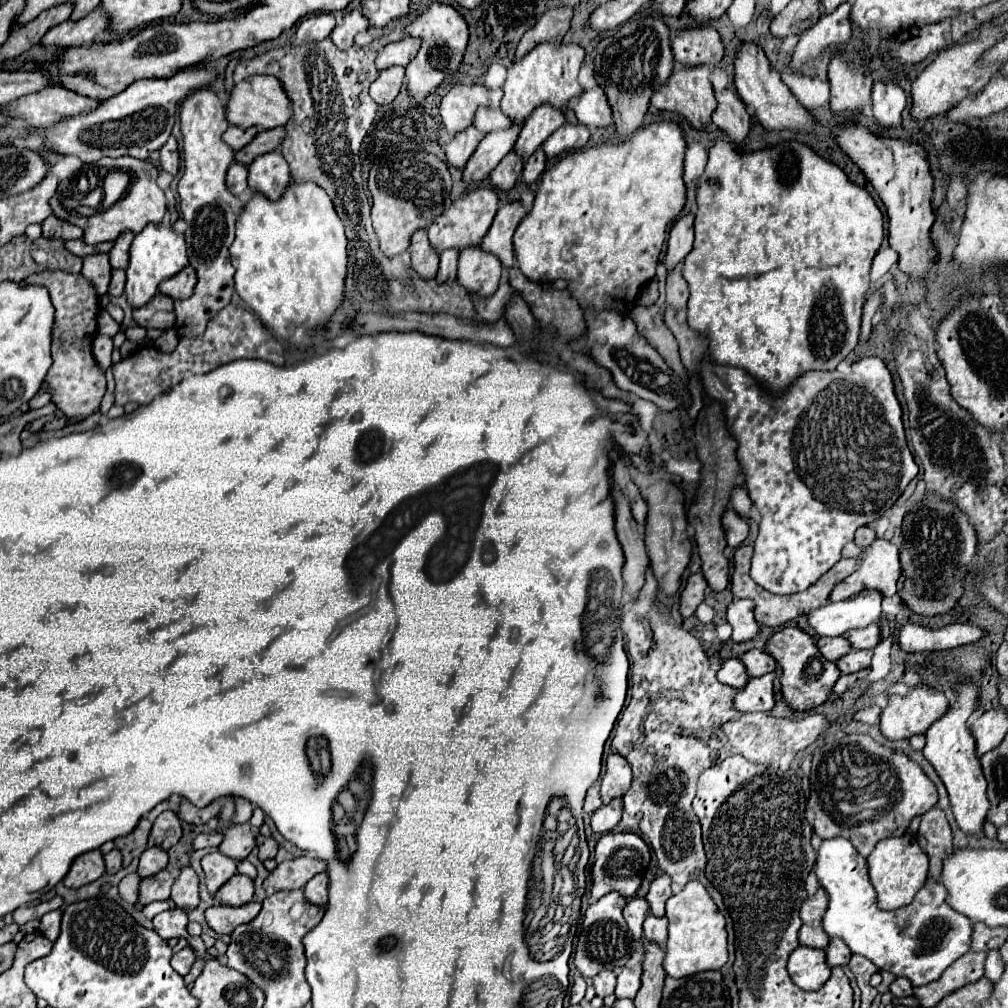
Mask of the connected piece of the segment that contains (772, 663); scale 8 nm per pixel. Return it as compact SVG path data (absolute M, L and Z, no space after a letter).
M748 650L744 656L740 656L740 662L752 678L764 676L776 668L776 660L770 654L764 654L764 650Z

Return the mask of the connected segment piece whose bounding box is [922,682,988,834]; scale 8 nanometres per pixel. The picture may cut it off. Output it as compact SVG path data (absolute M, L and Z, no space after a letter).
M956 682L952 686L952 692L956 696L956 704L948 706L948 710L946 710L948 714L942 714L926 730L926 734L924 734L926 746L922 752L924 752L926 760L930 760L930 764L934 766L934 770L938 772L938 776L942 778L942 782L948 790L952 812L956 816L958 826L966 834L978 834L978 832L982 832L982 824L986 820L988 796L986 796L986 778L982 776L980 758L976 756L976 742L974 742L970 728L966 726L966 720L976 710L980 688L970 682Z

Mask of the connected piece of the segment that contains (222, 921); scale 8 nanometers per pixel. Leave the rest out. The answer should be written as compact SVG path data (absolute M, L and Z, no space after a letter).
M248 902L240 908L230 906L212 906L206 910L206 922L216 934L232 934L236 926L252 922L260 912L258 902Z

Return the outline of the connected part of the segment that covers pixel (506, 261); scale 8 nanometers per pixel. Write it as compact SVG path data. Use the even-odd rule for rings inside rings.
M508 202L498 208L496 218L488 230L488 234L482 238L482 250L498 256L504 268L510 268L514 264L514 246L512 236L520 220L524 218L526 210L520 202Z

